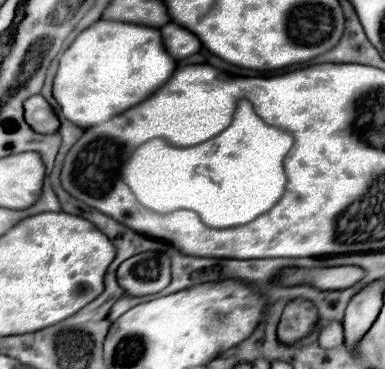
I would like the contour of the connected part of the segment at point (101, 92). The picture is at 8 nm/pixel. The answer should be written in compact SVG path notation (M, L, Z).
M98 20L80 32L70 48L60 56L52 96L66 120L80 128L90 128L146 100L162 84L166 84L174 66L176 62L162 48L158 28Z

